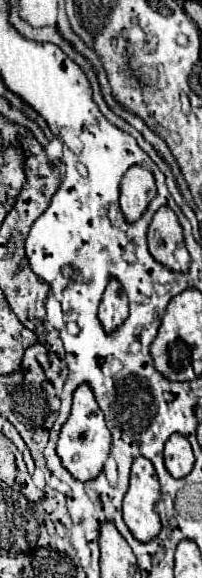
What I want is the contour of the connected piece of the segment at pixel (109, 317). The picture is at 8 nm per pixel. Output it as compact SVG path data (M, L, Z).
M116 278L108 280L98 316L106 332L116 330L128 318L128 296Z

